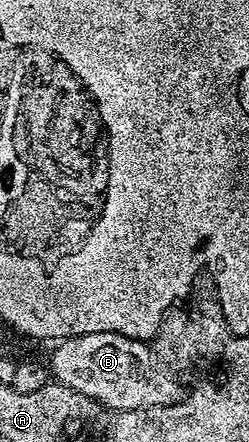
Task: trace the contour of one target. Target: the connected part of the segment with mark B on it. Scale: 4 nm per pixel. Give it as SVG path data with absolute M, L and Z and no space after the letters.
M92 333L66 337L54 349L57 350L53 358L47 361L52 380L63 387L71 387L71 391L79 391L79 395L87 395L87 399L96 401L98 406L105 408L106 405L112 411L136 411L178 405L183 400L183 389L181 393L181 385L177 382L178 374L162 365L146 342L124 337L121 333Z

